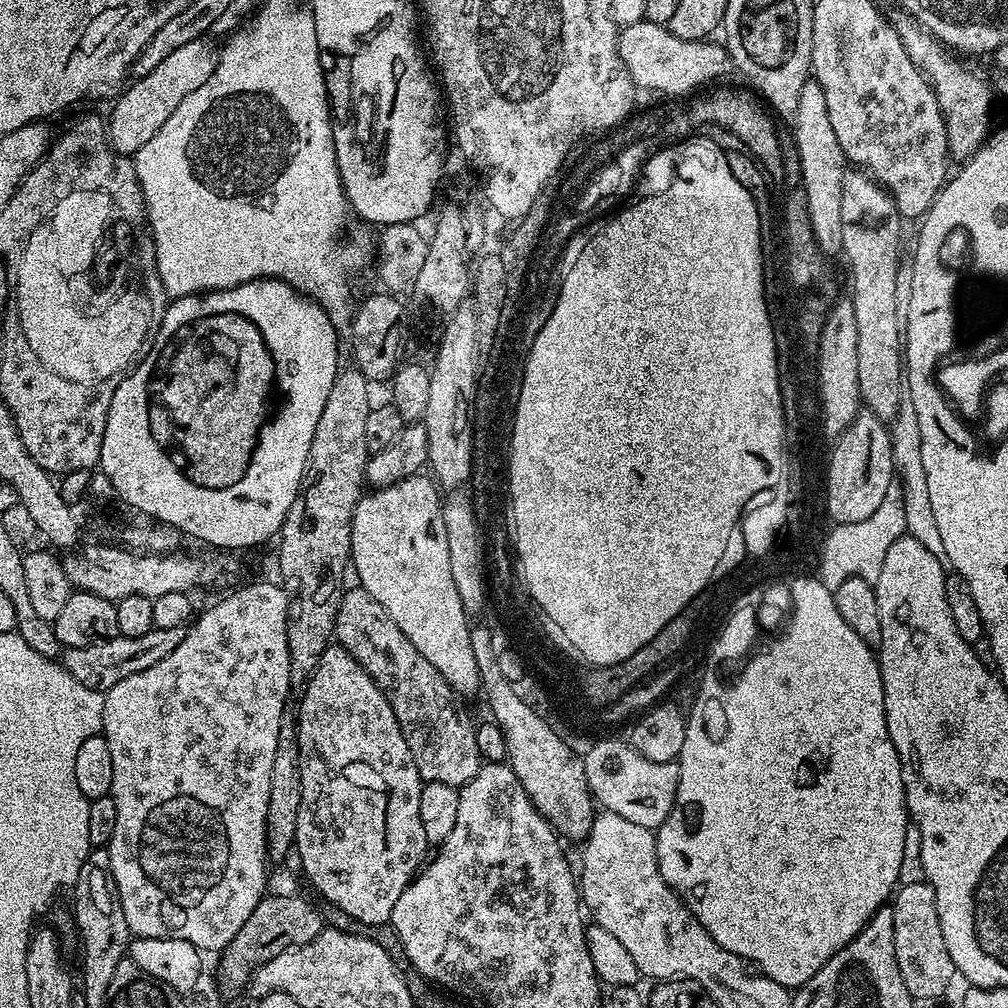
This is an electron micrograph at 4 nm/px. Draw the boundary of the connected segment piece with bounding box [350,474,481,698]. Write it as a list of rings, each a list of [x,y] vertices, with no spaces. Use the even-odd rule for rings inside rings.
[[[417,474],[405,480],[400,480],[396,484],[391,484],[386,488],[369,491],[361,496],[352,519],[352,559],[350,568],[353,573],[356,571],[356,576],[360,579],[357,580],[359,587],[368,591],[370,598],[374,598],[374,602],[378,602],[378,606],[382,606],[382,610],[386,610],[390,614],[390,618],[394,618],[394,622],[398,622],[398,630],[402,630],[402,634],[406,634],[406,638],[410,638],[410,642],[414,642],[414,647],[418,649],[418,654],[422,654],[422,658],[426,658],[426,662],[430,662],[430,666],[434,666],[434,670],[438,670],[442,674],[442,678],[446,678],[446,682],[453,688],[457,696],[467,698],[467,696],[474,695],[475,692],[477,695],[481,691],[478,662],[474,658],[474,646],[472,645],[470,617],[463,610],[458,589],[454,586],[453,575],[450,574],[446,522],[443,521],[443,510],[441,508],[442,496],[438,491],[437,485],[427,475],[425,476],[424,474]]]

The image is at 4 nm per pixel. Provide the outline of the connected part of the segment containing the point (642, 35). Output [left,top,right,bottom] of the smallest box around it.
[618,19,734,98]

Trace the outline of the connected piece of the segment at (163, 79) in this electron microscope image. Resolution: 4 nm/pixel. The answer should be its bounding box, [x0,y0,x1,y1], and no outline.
[106,39,218,156]

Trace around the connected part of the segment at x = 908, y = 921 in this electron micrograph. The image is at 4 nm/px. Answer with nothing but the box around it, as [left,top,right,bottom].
[890,882,958,1002]

